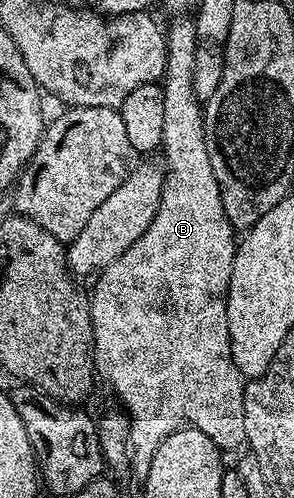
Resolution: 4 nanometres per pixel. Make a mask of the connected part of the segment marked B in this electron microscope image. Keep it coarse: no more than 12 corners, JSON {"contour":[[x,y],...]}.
{"contour":[[167,35],[163,195],[90,291],[95,369],[149,476],[173,432],[247,441],[237,234]]}

